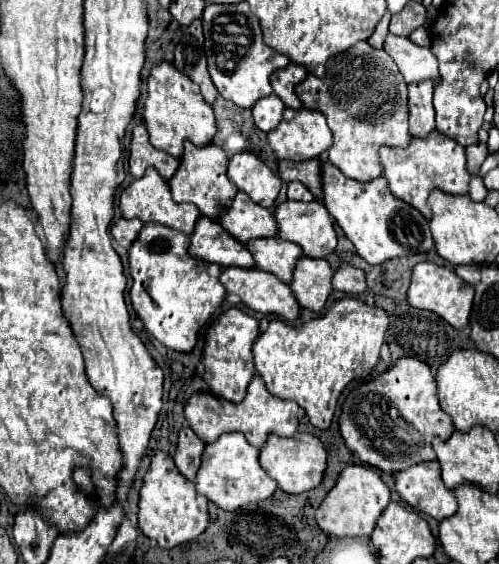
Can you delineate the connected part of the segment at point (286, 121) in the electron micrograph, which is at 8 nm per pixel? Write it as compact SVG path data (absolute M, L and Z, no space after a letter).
M286 109L282 121L276 129L268 133L268 143L280 161L306 161L320 157L332 145L332 131L326 123L326 117L314 109Z

